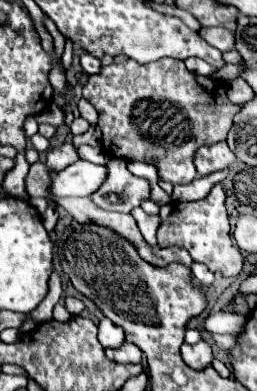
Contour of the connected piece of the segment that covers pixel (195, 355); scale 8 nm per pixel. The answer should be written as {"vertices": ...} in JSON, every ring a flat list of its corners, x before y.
{"vertices":[[200,340,200,342,194,344,194,346,182,344,182,358,184,358,184,362,186,362,190,368,194,368,194,370,204,370,204,368,210,366,212,360,214,360,212,350,210,350,210,346,208,346,204,340]]}

